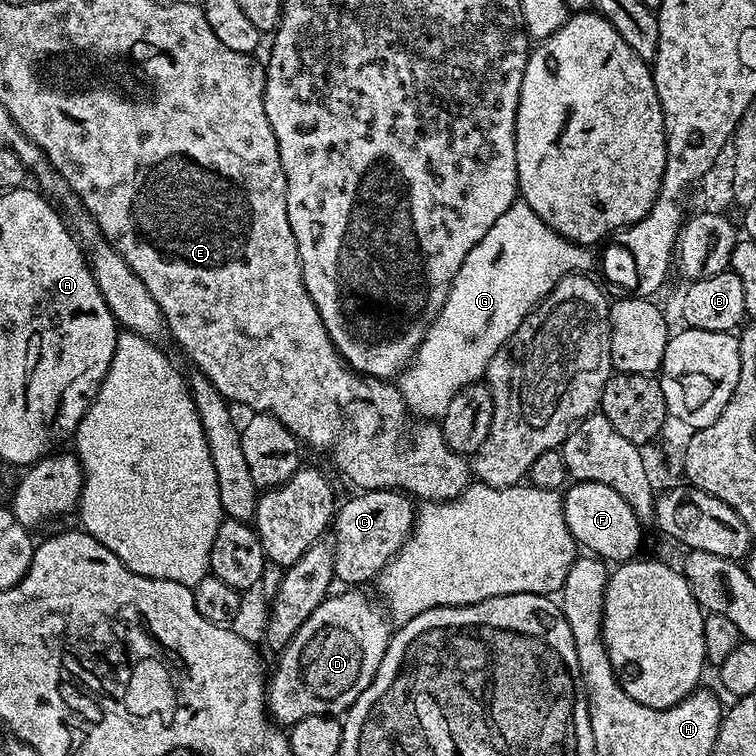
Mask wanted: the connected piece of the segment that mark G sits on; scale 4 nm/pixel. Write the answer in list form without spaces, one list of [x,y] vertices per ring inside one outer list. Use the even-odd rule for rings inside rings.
[[[517,199],[516,203],[486,230],[482,242],[466,254],[458,274],[448,291],[442,310],[428,327],[420,348],[412,357],[411,364],[405,367],[398,377],[398,387],[406,402],[408,411],[413,417],[424,422],[436,422],[446,414],[446,406],[460,393],[467,384],[474,384],[485,379],[488,364],[498,354],[498,350],[524,324],[525,318],[536,309],[536,306],[547,300],[553,287],[562,282],[562,278],[583,273],[585,245],[576,244],[565,236],[559,236],[525,200]]]

